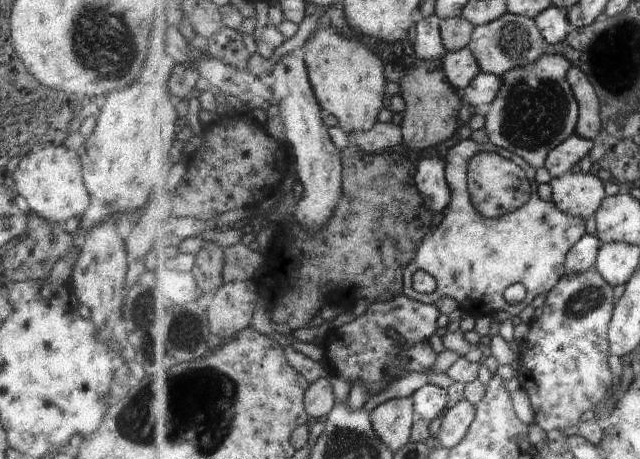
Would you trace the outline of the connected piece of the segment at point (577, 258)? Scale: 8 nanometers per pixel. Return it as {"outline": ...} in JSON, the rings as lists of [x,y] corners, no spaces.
{"outline":[[[585,235],[571,253],[566,264],[568,273],[586,273],[597,267],[601,249],[606,244],[599,236]]]}

